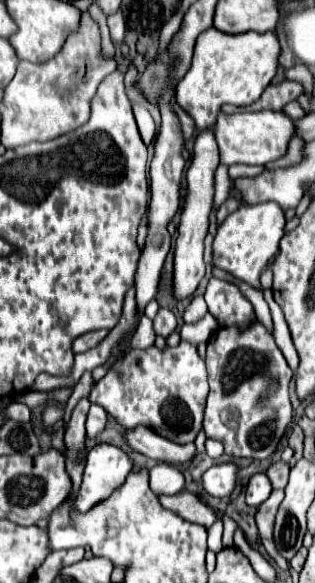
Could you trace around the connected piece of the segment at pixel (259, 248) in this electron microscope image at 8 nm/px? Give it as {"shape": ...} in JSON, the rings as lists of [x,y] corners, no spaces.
{"shape":[[[278,203],[242,205],[238,211],[230,213],[226,221],[218,227],[214,237],[214,267],[232,273],[234,277],[246,281],[248,285],[260,289],[260,273],[268,261],[278,253],[280,239],[284,237],[286,215]]]}

